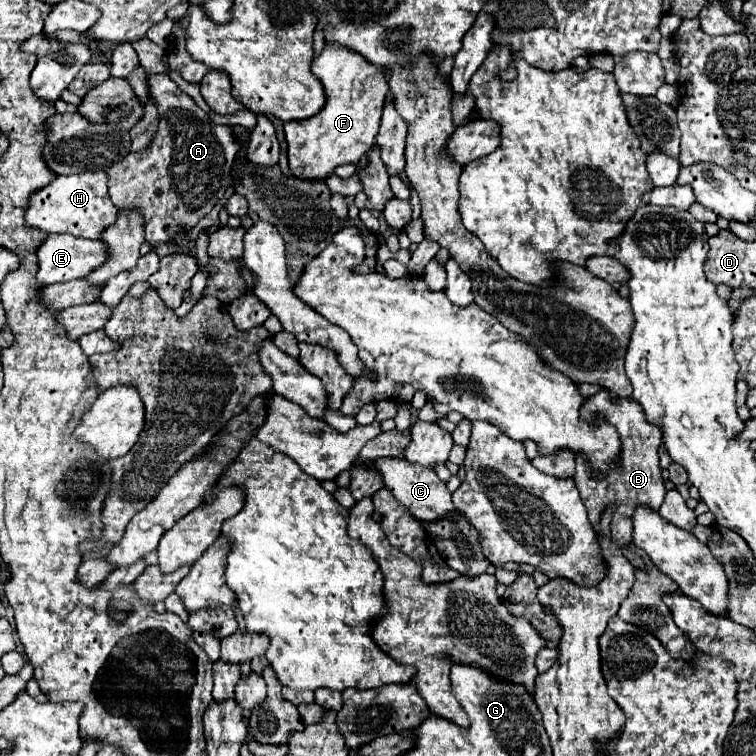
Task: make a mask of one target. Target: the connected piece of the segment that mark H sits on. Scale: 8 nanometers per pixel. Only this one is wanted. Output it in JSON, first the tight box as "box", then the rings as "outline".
{"box":[25,170,117,240],"outline":[[[87,170],[73,176],[57,176],[49,186],[33,194],[25,220],[29,226],[49,234],[55,232],[99,240],[103,230],[117,220],[117,206],[111,202],[107,188],[107,174],[101,170]]]}

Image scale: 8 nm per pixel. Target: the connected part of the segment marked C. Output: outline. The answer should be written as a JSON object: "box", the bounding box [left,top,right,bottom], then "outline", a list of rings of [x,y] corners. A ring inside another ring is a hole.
{"box":[367,458,455,522],"outline":[[[379,458],[375,462],[367,462],[367,466],[375,466],[385,480],[385,488],[389,488],[393,492],[393,496],[417,518],[417,520],[427,520],[427,522],[435,522],[439,518],[445,518],[447,514],[455,512],[455,504],[451,500],[451,494],[445,486],[445,482],[441,482],[437,478],[437,474],[425,466],[417,466],[417,464],[409,464],[407,460],[401,458]]]}

